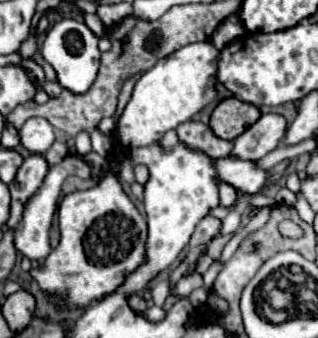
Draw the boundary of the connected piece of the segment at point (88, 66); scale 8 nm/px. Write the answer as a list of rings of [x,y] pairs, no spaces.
[[[62,19],[48,29],[44,45],[42,45],[42,57],[54,67],[60,87],[68,89],[72,95],[84,95],[94,83],[98,67],[100,67],[98,39],[84,25],[84,21],[78,21],[78,19]]]

